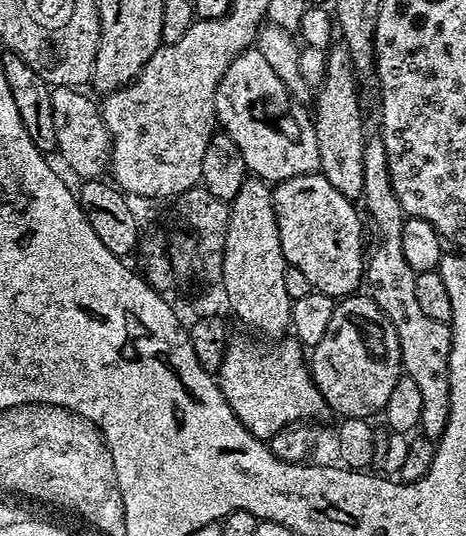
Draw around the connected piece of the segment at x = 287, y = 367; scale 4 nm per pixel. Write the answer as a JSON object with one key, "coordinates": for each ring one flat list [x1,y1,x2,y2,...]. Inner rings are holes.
{"coordinates":[[283,337,277,341,259,341,250,339,231,338,226,346,226,356,217,371,218,387,222,396,228,401,228,405,240,417,242,424,260,440,269,441,274,435,280,433,286,427,310,421,313,415,327,410,326,398,320,393,320,389,310,378,310,369,304,348,297,339]]}

